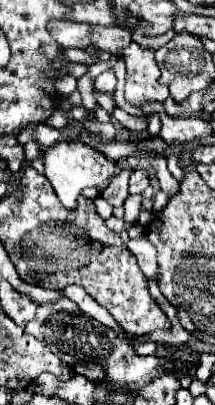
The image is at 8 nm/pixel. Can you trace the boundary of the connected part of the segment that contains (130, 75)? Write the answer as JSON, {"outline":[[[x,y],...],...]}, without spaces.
{"outline":[[[131,43],[123,49],[123,61],[127,65],[125,75],[125,99],[133,105],[159,101],[169,97],[169,87],[159,83],[159,67],[155,63],[155,51],[143,49]]]}

